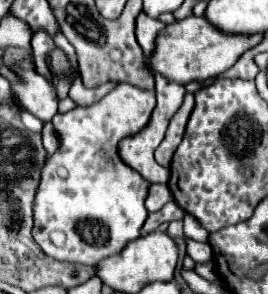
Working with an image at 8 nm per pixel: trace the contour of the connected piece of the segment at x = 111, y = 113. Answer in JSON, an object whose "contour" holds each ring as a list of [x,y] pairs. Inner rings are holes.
{"contour":[[[118,84],[100,102],[90,106],[78,106],[66,114],[52,118],[54,130],[60,138],[60,146],[52,156],[46,156],[40,174],[40,186],[34,198],[34,228],[32,236],[44,254],[62,262],[76,262],[94,266],[100,260],[118,254],[124,246],[140,236],[140,228],[148,218],[144,200],[148,196],[150,182],[144,180],[136,170],[122,162],[118,154],[120,140],[138,134],[152,116],[156,106],[154,90],[140,90],[132,84]]]}

